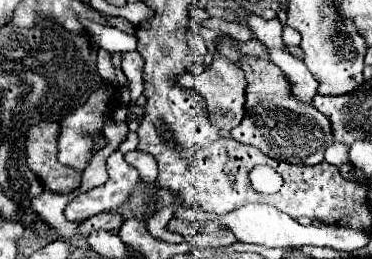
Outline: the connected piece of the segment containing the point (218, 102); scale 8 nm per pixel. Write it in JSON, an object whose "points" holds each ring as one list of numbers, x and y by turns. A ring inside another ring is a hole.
{"points":[[216,57,208,69,204,69,200,75,194,75,190,71,176,77,176,85,188,91,198,91,206,103,208,119,218,129,234,129,244,119,244,105,246,105,246,79,244,71,232,63,226,57]]}

